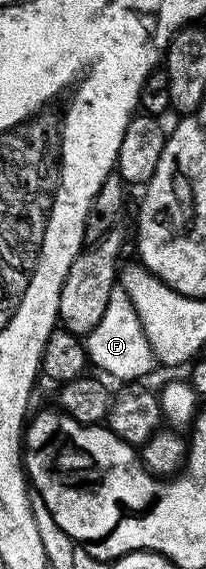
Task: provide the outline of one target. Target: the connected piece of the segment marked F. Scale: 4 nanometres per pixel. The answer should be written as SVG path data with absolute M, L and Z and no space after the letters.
M119 285L113 287L102 318L92 331L86 334L85 342L90 362L113 378L121 380L121 383L144 380L143 377L147 376L157 363L150 344L147 343L142 324L139 323L139 317L131 306L127 293Z

